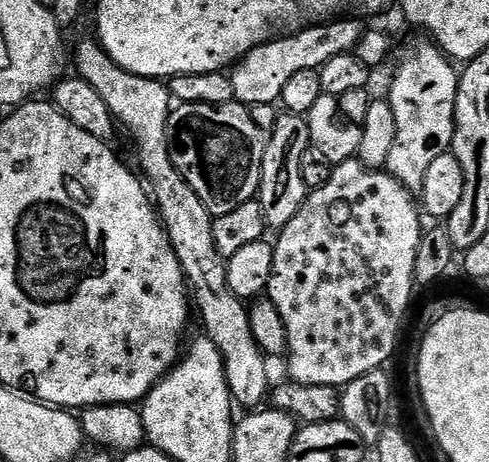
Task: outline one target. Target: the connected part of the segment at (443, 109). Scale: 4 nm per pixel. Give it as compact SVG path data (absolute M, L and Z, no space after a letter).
M424 40L406 43L405 50L401 53L401 62L395 69L389 94L387 94L388 103L395 118L395 138L385 169L412 193L420 192L423 178L427 175L427 168L431 167L432 160L452 148L455 95L458 94L458 79L460 77L454 62L446 57L432 40Z

